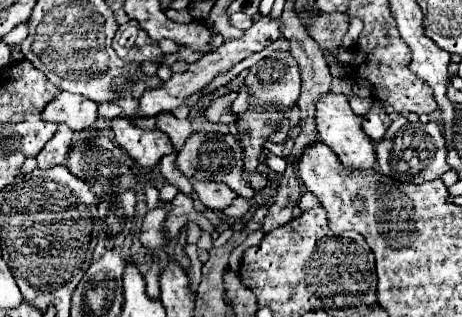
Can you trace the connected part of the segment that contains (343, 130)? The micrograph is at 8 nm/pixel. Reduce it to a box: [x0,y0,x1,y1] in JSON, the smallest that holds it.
[314,92,376,170]

